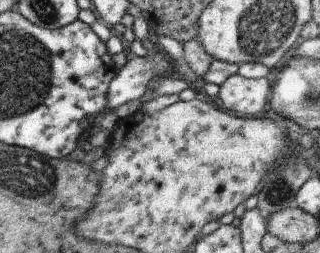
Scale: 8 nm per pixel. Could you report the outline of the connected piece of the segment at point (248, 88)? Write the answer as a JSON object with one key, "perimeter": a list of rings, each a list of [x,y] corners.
{"perimeter":[[[235,73],[220,84],[216,96],[224,110],[254,116],[264,108],[268,92],[270,86],[264,77],[247,79]]]}

